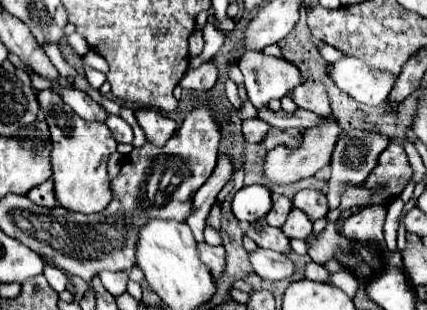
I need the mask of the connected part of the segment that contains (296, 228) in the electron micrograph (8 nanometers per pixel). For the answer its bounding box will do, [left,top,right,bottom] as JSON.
[282,207,312,239]

